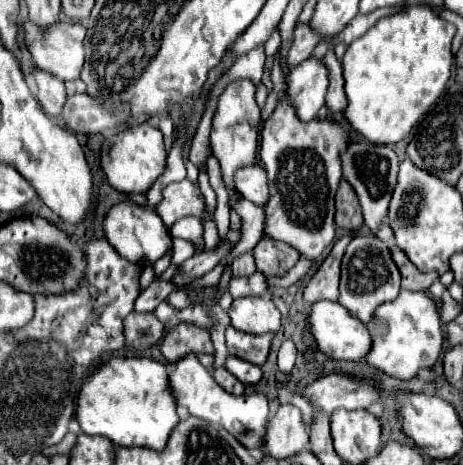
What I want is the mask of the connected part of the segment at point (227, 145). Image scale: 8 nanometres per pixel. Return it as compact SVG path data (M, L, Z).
M235 80L231 82L217 102L217 112L213 116L211 126L211 150L213 156L219 160L221 174L225 188L229 192L229 206L233 206L237 198L237 190L233 190L233 174L241 166L255 164L257 146L259 146L259 130L261 130L261 108L255 100L255 84L249 80Z

